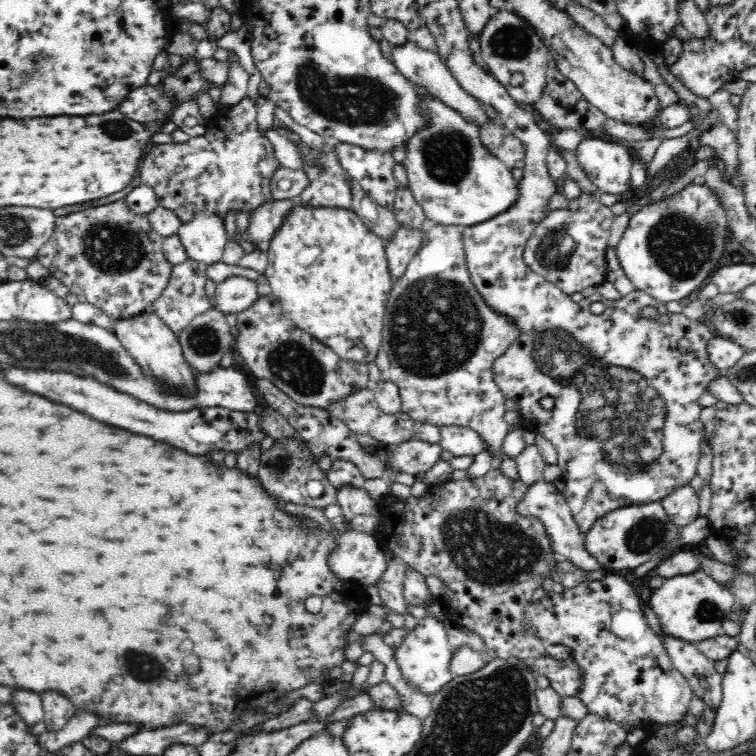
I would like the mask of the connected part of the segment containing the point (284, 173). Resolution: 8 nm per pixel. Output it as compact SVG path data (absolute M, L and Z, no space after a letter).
M280 166L271 178L272 200L298 199L299 194L310 184L308 173Z

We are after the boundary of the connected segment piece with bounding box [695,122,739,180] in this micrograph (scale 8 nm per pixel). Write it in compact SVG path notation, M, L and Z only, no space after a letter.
M723 122L714 123L709 129L702 131L695 143L716 150L717 158L725 164L728 180L738 175L737 136Z

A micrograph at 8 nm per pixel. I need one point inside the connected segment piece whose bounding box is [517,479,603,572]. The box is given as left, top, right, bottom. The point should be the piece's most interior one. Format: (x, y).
(543, 501)

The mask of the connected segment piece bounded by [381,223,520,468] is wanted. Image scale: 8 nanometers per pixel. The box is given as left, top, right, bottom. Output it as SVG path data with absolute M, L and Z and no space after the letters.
M428 224L425 229L425 236L423 239L422 247L420 251L412 258L408 263L404 274L394 280L392 291L389 293L388 297L388 312L385 312L386 322L384 322L381 348L388 355L390 359L390 367L381 372L382 381L390 381L398 385L398 390L400 393L400 399L402 399L402 411L406 413L416 424L428 423L434 424L434 426L448 426L448 425L458 425L463 427L470 427L472 430L476 431L484 443L486 443L486 448L484 450L490 451L492 455L492 468L498 467L499 457L502 456L501 446L506 435L509 433L510 425L506 423L504 419L504 412L506 412L506 397L504 393L500 391L500 387L494 383L494 362L501 358L502 354L518 340L518 325L514 323L514 318L500 314L498 311L491 309L488 306L482 295L480 295L472 283L470 278L470 273L468 272L468 267L466 266L465 249L463 246L463 230L462 226L445 226L445 225L435 225Z

